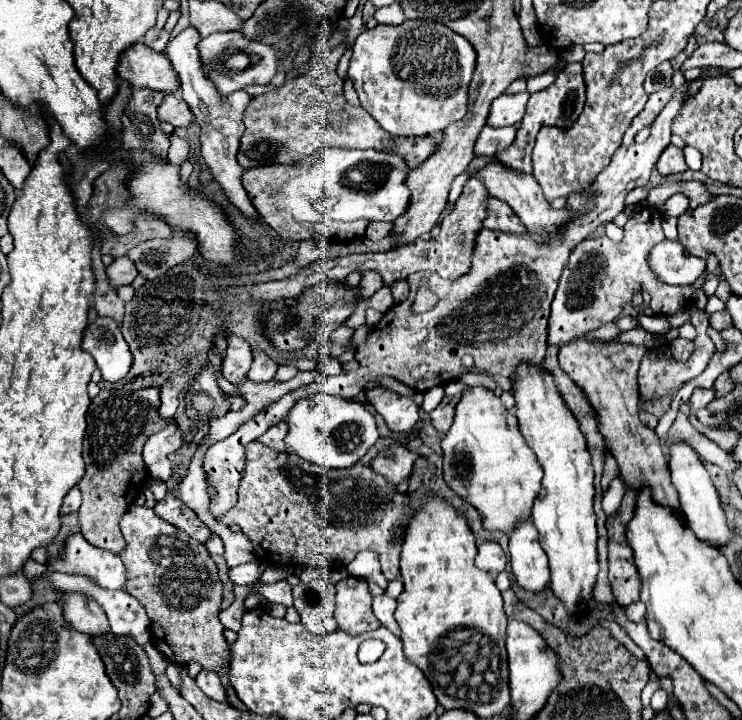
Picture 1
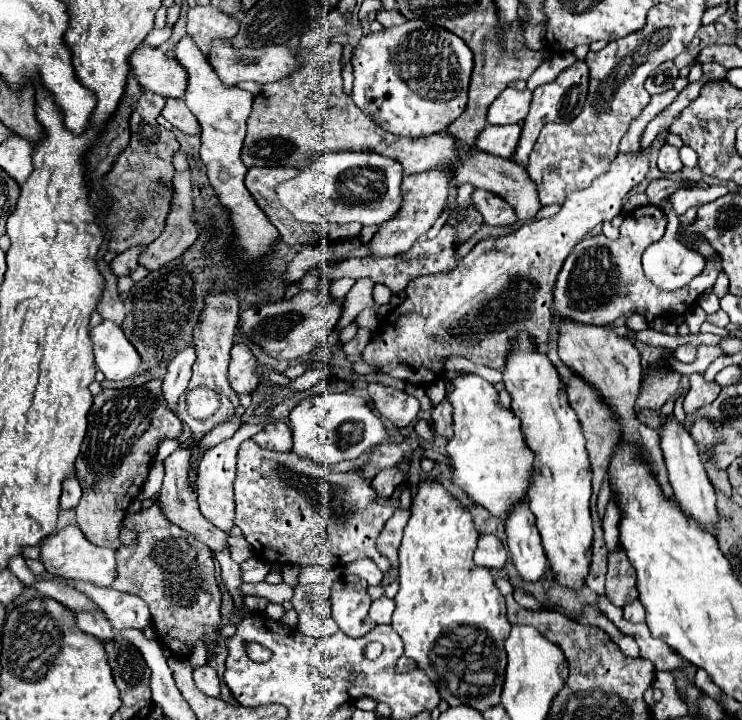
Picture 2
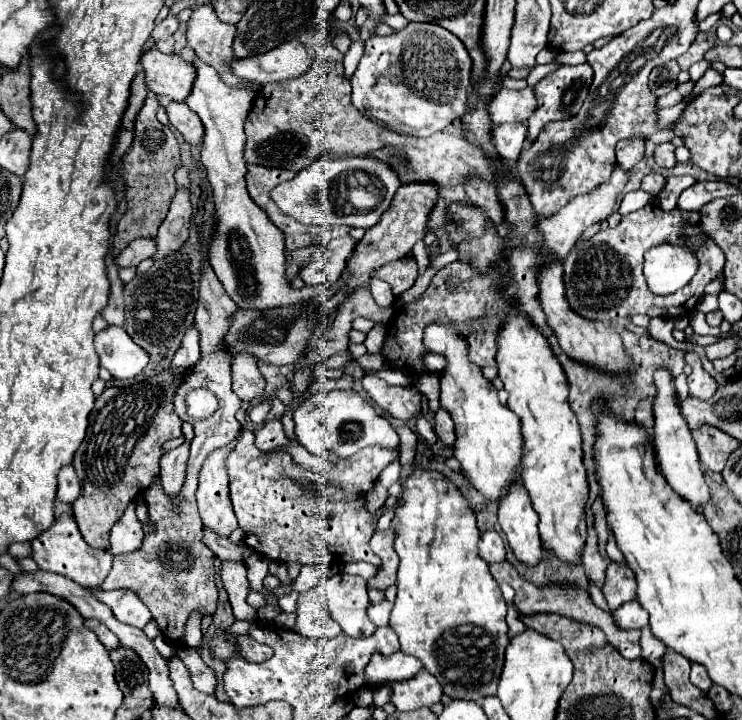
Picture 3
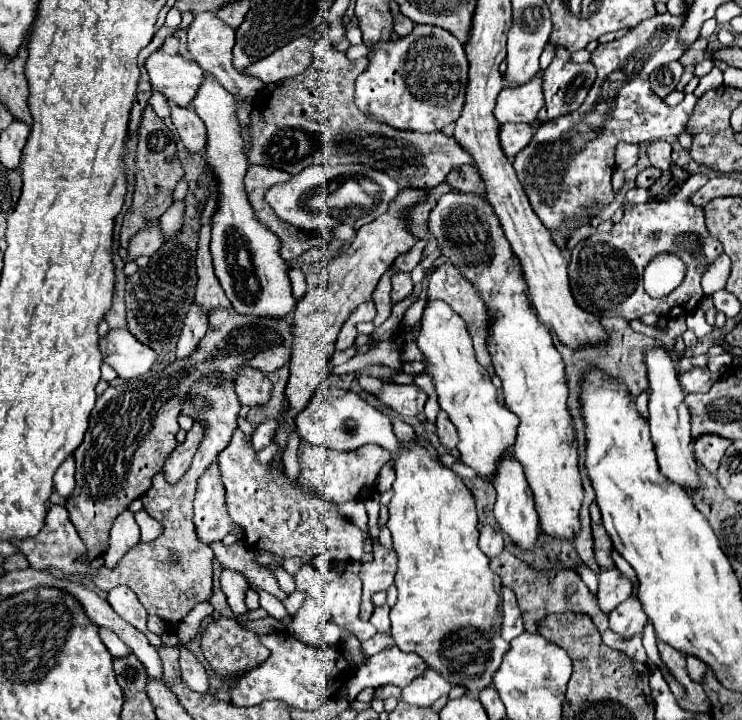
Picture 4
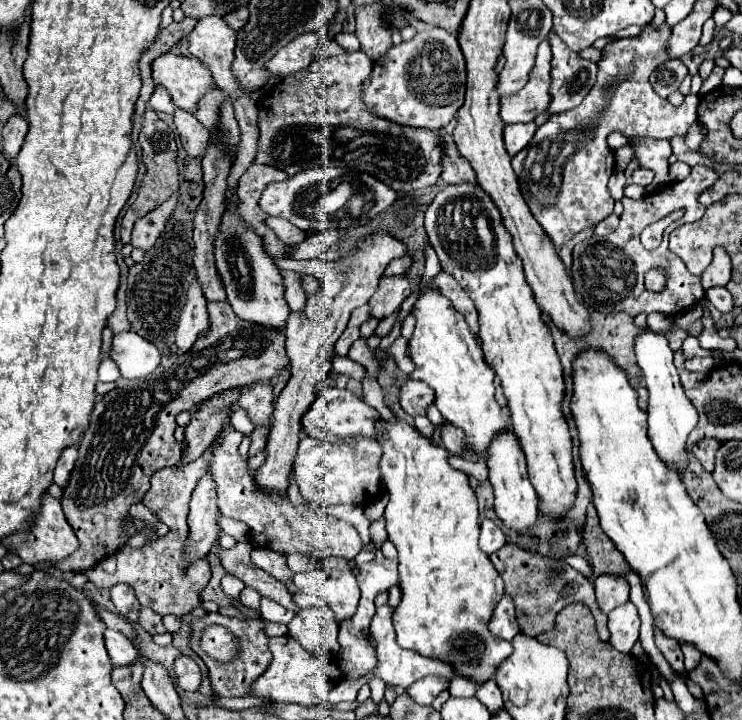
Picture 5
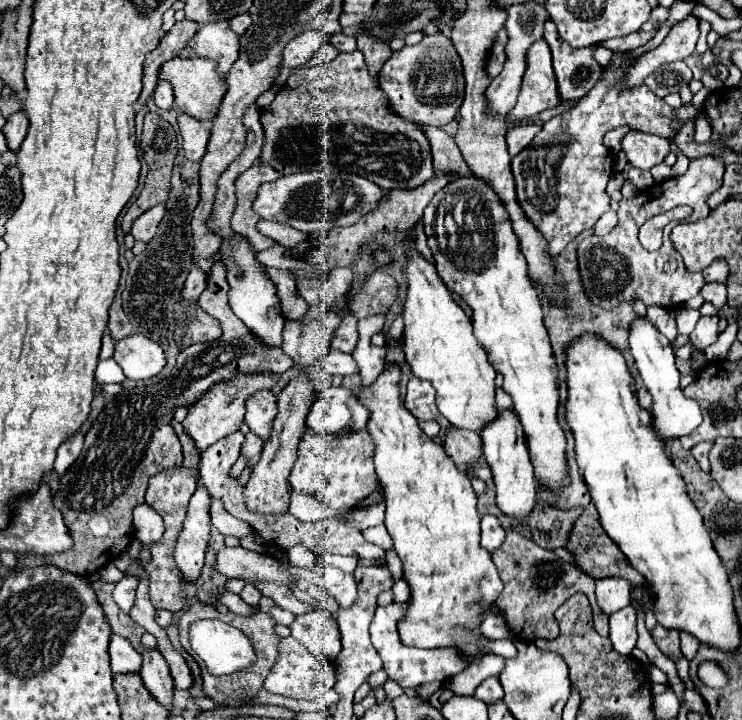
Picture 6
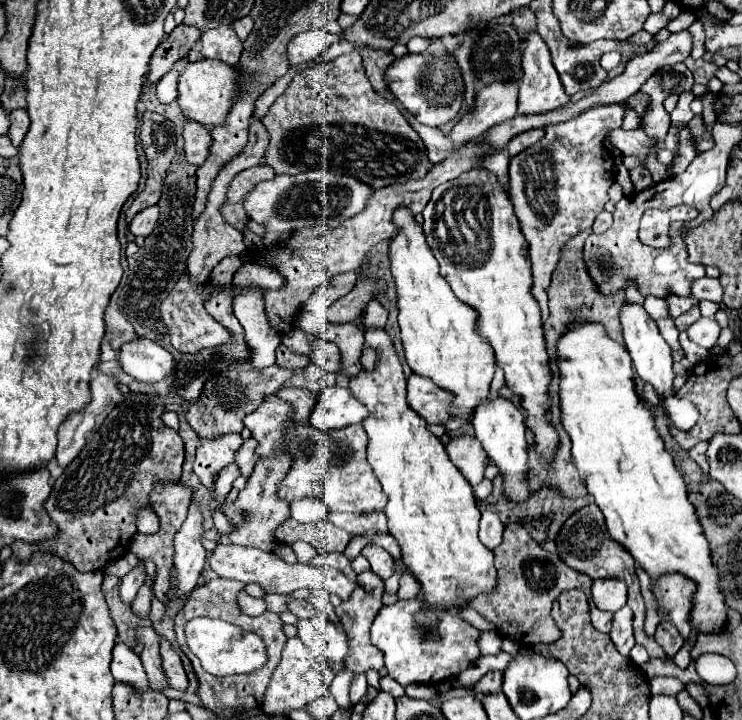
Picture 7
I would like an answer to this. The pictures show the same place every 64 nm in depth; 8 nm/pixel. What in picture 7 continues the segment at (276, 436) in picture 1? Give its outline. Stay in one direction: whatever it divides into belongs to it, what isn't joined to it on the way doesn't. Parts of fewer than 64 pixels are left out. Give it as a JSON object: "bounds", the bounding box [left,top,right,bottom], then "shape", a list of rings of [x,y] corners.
{"bounds":[234,438,258,476],"shape":[[[250,438],[250,440],[246,440],[242,446],[240,446],[240,450],[236,452],[236,458],[234,458],[234,464],[238,466],[238,470],[240,470],[240,474],[242,476],[250,476],[252,474],[252,470],[254,470],[254,466],[256,466],[256,462],[258,462],[258,458],[256,458],[256,454],[254,454],[254,450],[256,450],[256,440],[254,438]]]}

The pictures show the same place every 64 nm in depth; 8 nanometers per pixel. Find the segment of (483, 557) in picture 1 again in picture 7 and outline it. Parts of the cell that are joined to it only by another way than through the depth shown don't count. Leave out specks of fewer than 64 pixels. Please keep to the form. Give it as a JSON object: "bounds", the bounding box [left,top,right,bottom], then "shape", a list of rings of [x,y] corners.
{"bounds":[480,510,504,550],"shape":[[[484,510],[480,518],[480,540],[484,542],[486,548],[494,550],[502,542],[502,530],[504,530],[504,524],[500,522],[498,514]]]}

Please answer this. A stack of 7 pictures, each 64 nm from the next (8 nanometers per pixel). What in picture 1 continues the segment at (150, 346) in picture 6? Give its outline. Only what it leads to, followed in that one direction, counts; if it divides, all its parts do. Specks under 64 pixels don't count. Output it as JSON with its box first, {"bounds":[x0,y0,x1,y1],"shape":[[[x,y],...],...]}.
{"bounds":[84,316,132,382],"shape":[[[98,316],[84,332],[84,350],[96,360],[102,378],[108,382],[122,380],[132,368],[132,352],[120,332],[118,322]]]}

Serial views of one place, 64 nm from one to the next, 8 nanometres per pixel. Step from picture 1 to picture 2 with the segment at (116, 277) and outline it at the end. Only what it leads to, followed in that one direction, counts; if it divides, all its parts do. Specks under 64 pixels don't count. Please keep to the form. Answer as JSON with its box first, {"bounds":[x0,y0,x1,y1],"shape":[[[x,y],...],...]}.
{"bounds":[112,246,144,276],"shape":[[[136,246],[136,248],[128,248],[128,252],[122,252],[118,254],[114,260],[112,260],[112,272],[116,276],[120,274],[132,274],[138,266],[138,258],[140,258],[140,252],[144,252],[144,246]]]}

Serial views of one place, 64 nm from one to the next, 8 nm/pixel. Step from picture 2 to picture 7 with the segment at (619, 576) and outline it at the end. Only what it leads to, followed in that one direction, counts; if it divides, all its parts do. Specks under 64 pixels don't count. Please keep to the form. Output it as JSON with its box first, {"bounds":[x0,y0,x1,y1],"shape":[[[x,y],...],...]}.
{"bounds":[592,580,626,612],"shape":[[[594,580],[592,600],[600,610],[616,612],[626,604],[626,584],[622,580]]]}

